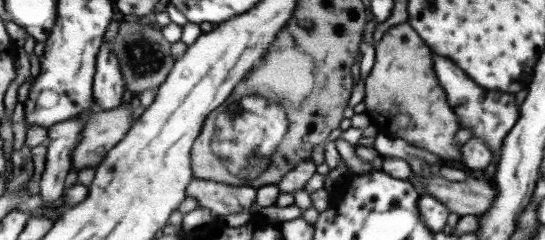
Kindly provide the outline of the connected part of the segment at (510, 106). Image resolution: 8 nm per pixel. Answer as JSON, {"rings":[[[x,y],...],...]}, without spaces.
{"rings":[[[434,53],[434,60],[440,84],[448,92],[449,102],[460,116],[460,127],[470,129],[472,137],[484,139],[493,153],[501,154],[505,138],[520,121],[520,106],[515,101],[515,94],[479,87],[461,67],[457,67],[451,59],[443,59],[442,55]]]}

